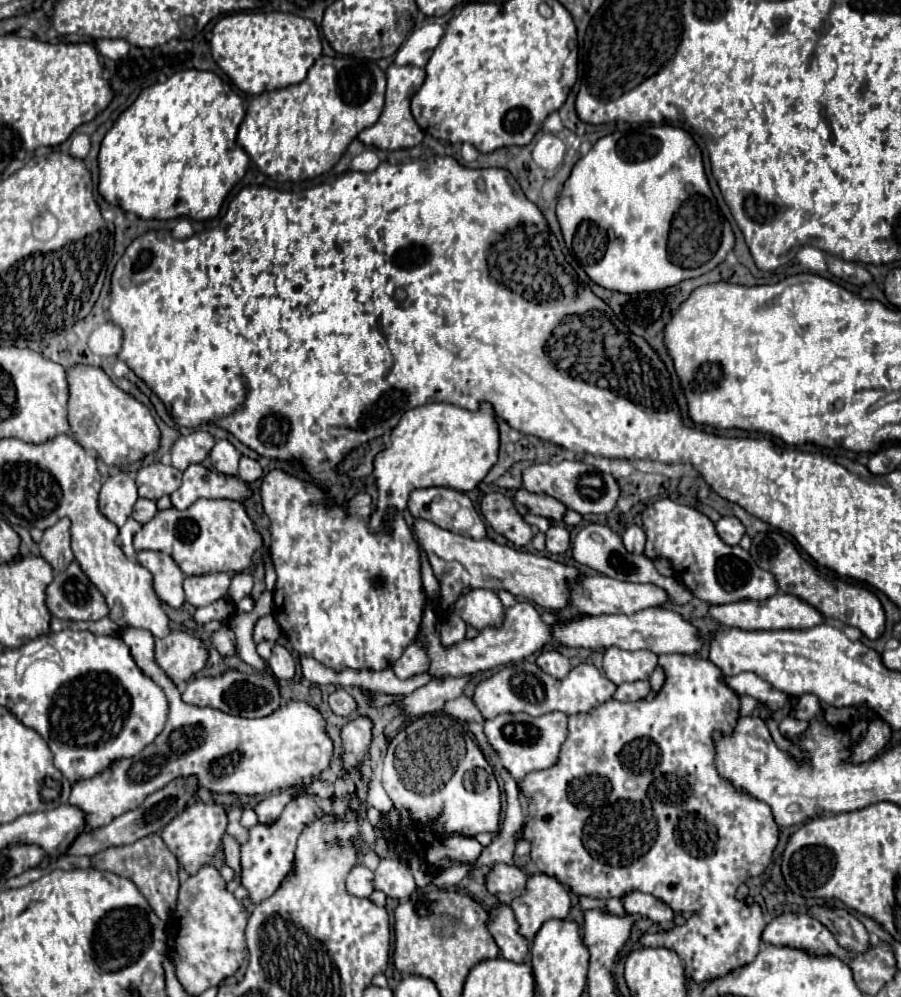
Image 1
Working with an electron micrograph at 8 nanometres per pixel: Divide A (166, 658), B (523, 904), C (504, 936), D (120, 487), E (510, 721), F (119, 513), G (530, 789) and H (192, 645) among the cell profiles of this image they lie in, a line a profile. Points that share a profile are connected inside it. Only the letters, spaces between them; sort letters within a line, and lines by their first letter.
A H
B
C
D F
E
G

